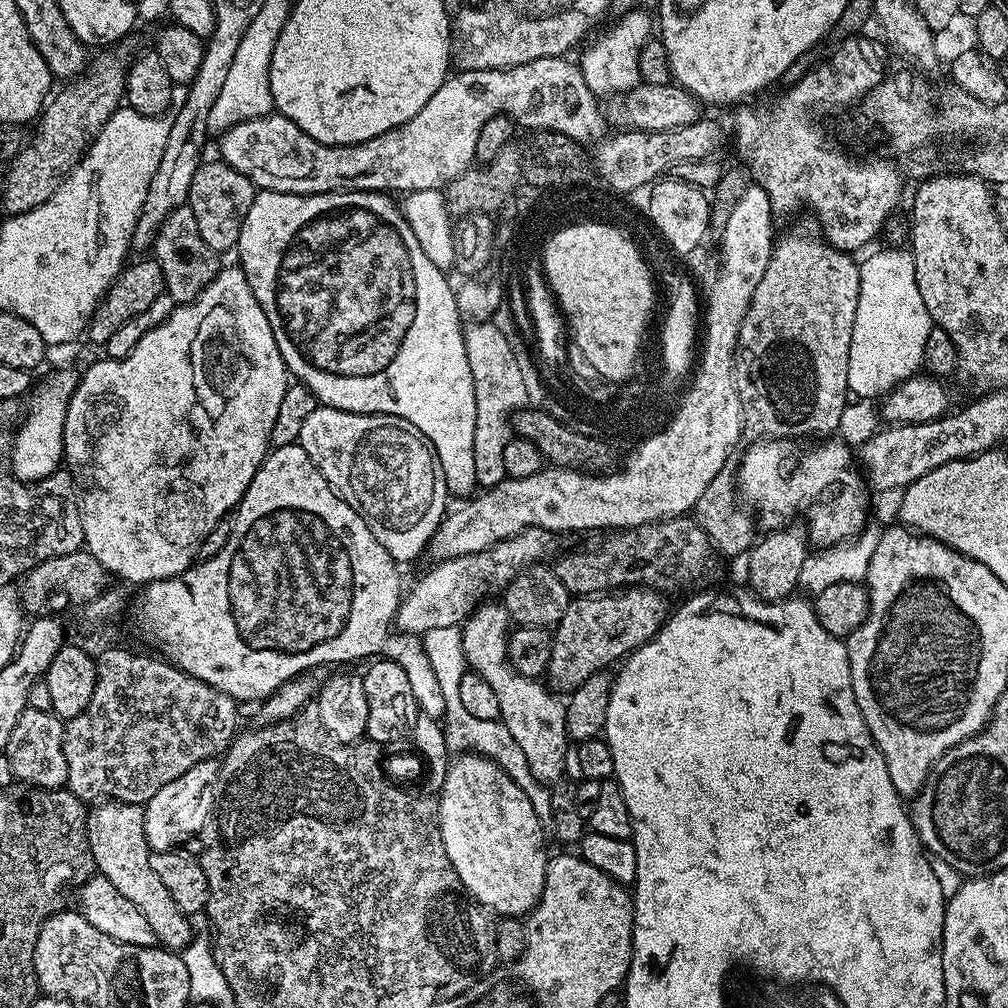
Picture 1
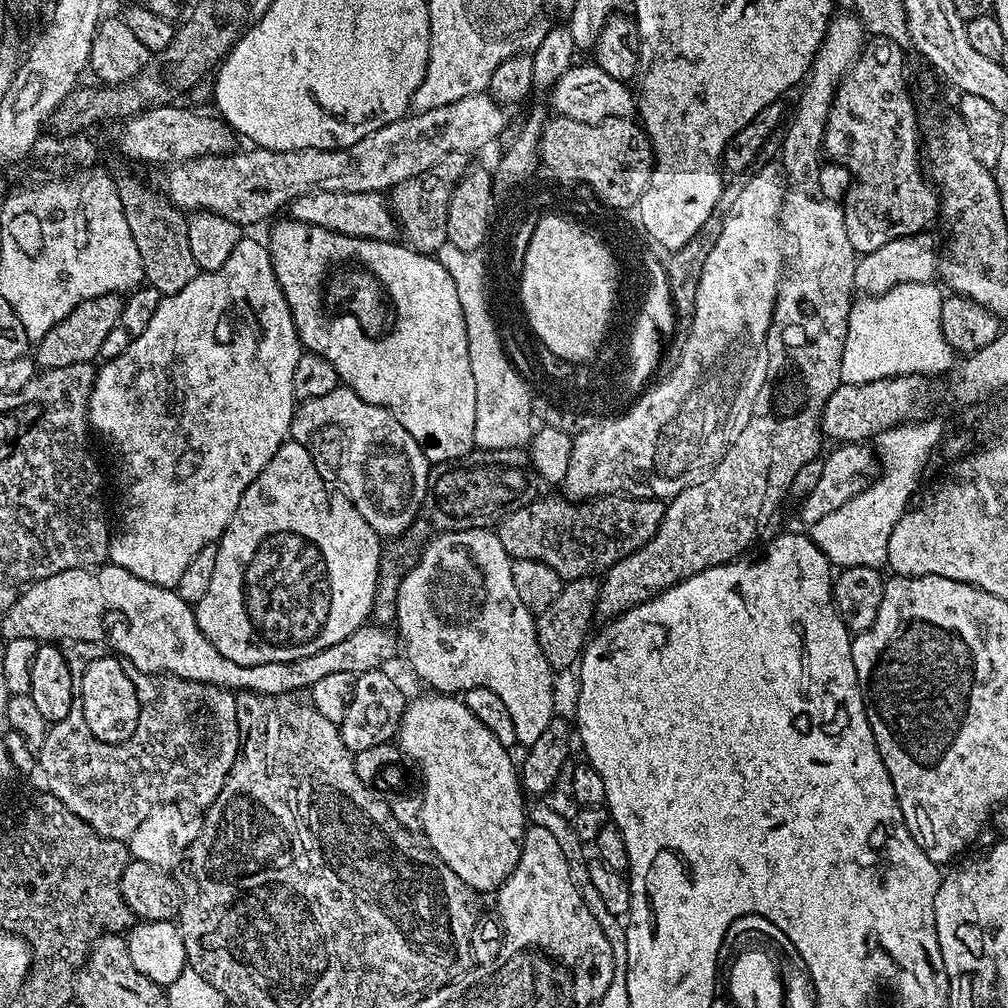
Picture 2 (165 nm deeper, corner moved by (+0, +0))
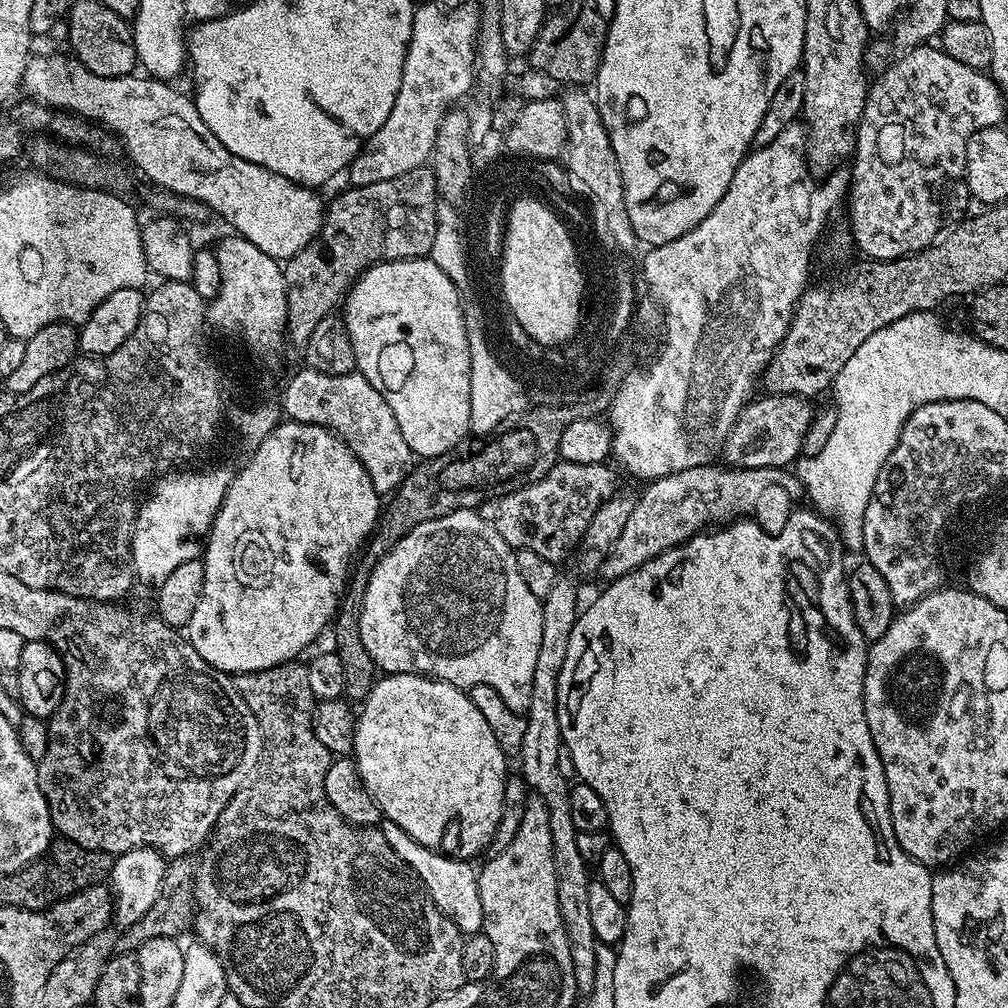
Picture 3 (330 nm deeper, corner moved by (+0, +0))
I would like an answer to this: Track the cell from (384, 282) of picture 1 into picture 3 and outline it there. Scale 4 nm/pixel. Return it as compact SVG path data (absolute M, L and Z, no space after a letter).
M429 258L419 260L388 260L385 264L375 264L373 268L368 268L352 284L352 289L342 301L342 315L344 325L350 334L350 342L354 346L354 358L356 359L356 371L386 398L386 406L394 414L398 422L398 430L402 430L402 438L406 438L406 446L410 446L413 457L431 458L446 454L454 446L458 446L460 441L469 435L470 403L468 396L468 348L464 348L464 328L460 328L460 317L463 306L456 298L458 290L454 282L450 280Z

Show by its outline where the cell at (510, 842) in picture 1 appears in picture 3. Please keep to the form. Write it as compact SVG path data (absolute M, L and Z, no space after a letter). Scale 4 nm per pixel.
M394 672L381 675L377 679L376 685L370 690L368 697L359 705L356 729L352 735L352 752L358 774L366 786L366 790L380 807L383 819L397 823L416 842L421 843L422 846L437 849L446 856L466 861L471 861L472 856L478 855L483 848L485 851L491 845L494 834L498 830L498 820L502 818L504 781L510 775L509 761L498 746L498 738L494 738L494 730L490 730L486 718L482 718L478 706L474 706L474 702L465 689L455 688L454 685L447 684L445 680L434 680L431 676L421 676L414 672Z

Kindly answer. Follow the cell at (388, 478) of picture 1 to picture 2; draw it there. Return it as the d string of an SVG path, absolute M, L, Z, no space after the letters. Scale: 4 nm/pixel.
M338 387L322 398L303 401L292 413L291 439L314 458L314 466L329 481L337 480L345 496L356 505L358 514L370 522L381 538L400 536L421 515L430 496L430 462L418 442L386 408L379 408L354 394L354 390Z

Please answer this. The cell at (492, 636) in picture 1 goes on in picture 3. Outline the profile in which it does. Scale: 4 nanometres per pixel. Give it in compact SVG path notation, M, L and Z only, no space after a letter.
M463 508L414 526L376 563L368 579L366 598L360 607L360 637L362 646L366 646L381 673L414 672L421 676L431 676L434 680L445 680L447 684L465 690L474 686L490 686L498 690L502 702L506 702L510 710L524 714L530 706L530 689L534 687L534 665L538 663L538 646L542 646L543 609L541 597L530 594L530 586L526 586L526 582L522 582L522 574L518 574L515 551L499 536L494 526L490 526L480 517L479 511Z

